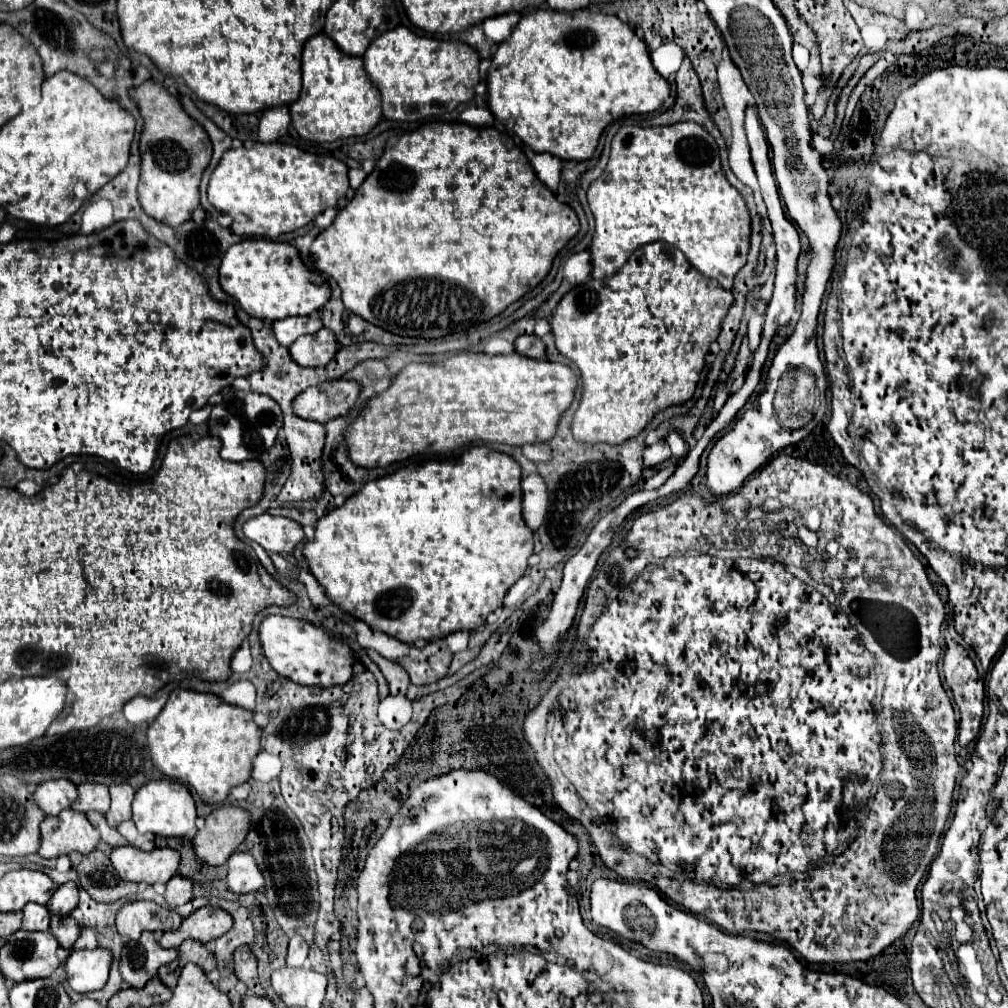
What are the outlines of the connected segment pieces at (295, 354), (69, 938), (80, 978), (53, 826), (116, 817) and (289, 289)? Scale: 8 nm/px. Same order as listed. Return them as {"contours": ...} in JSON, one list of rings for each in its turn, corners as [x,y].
{"contours":[[[[319,329],[315,335],[303,335],[289,347],[291,359],[303,367],[321,367],[335,355],[335,335]]],[[[51,917],[51,935],[59,941],[63,949],[71,949],[73,943],[77,941],[81,929],[73,917]]],[[[103,949],[73,951],[65,963],[67,983],[77,993],[97,991],[107,983],[111,953]]],[[[65,809],[57,817],[45,817],[41,823],[41,847],[39,855],[53,859],[79,851],[83,855],[91,853],[99,843],[99,833],[87,821],[85,813],[75,809]]],[[[115,785],[109,787],[111,791],[111,807],[105,813],[105,819],[111,827],[117,827],[119,823],[131,819],[131,801],[133,801],[133,787],[131,785]]],[[[243,239],[229,247],[219,267],[219,285],[245,313],[263,321],[309,315],[331,297],[327,281],[301,263],[299,251],[293,245],[269,239]]]]}

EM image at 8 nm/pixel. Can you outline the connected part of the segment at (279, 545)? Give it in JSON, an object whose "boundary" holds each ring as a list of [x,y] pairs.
{"boundary":[[[269,513],[251,517],[243,523],[247,539],[259,543],[267,553],[291,553],[303,541],[303,527],[289,517],[275,517]]]}

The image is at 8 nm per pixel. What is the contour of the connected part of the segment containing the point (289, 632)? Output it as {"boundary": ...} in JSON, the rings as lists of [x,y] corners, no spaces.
{"boundary":[[[269,615],[261,621],[259,627],[261,649],[271,667],[285,679],[291,679],[299,685],[319,685],[319,687],[333,687],[343,685],[353,675],[353,651],[343,645],[335,643],[325,629],[291,617]]]}

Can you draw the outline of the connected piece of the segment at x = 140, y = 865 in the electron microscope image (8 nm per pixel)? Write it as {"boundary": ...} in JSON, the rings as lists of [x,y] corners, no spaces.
{"boundary":[[[131,845],[115,847],[111,853],[111,865],[123,881],[165,885],[179,867],[179,853],[175,849],[153,849],[149,853]]]}

